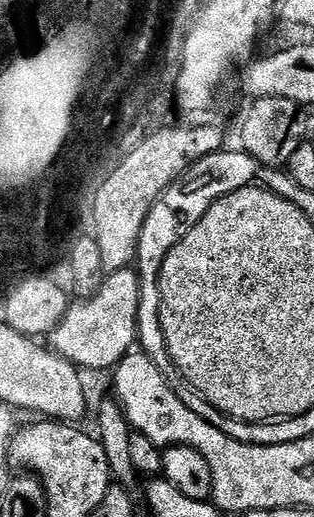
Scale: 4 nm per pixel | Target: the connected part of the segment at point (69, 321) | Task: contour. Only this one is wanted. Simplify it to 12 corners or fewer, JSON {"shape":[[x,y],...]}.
{"shape":[[138,271],[106,277],[72,303],[53,353],[112,371],[134,349]]}

